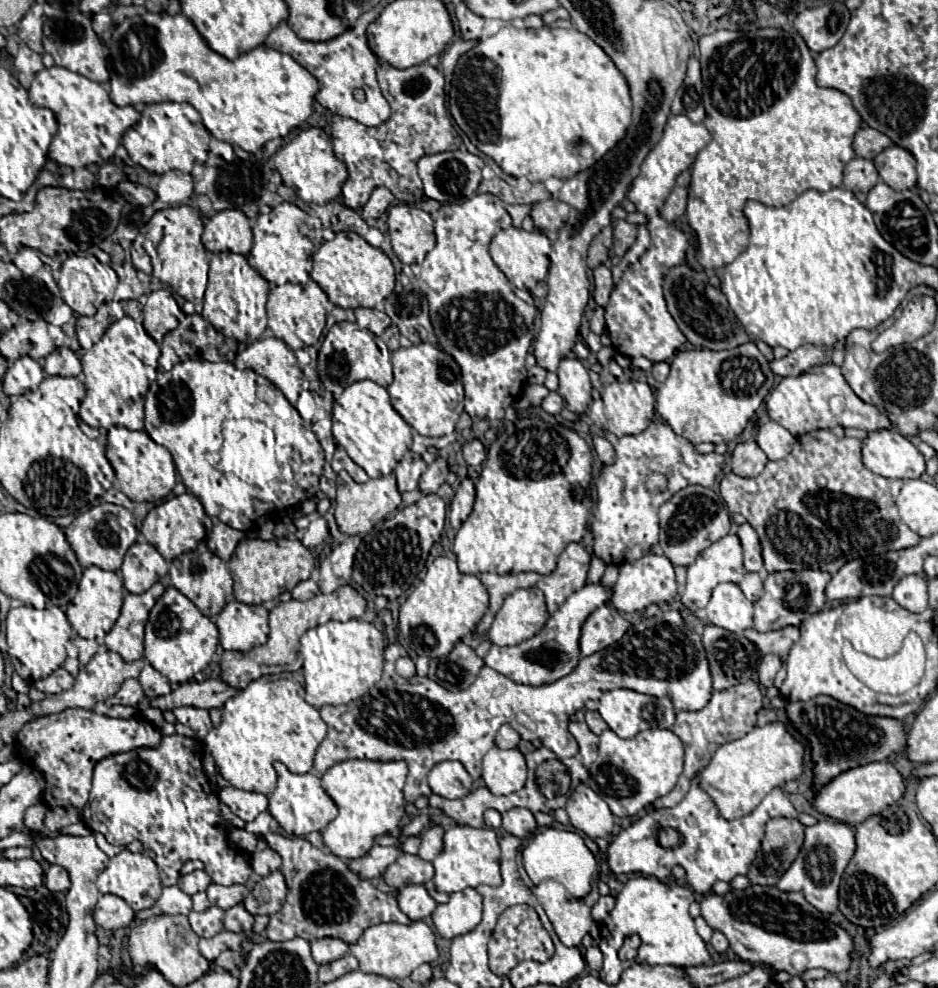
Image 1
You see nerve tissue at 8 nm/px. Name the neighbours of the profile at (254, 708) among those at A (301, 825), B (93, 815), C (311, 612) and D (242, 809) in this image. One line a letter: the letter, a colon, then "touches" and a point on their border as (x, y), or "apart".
A: touches (289, 769)
B: touches (204, 745)
C: touches (267, 675)
D: touches (239, 788)

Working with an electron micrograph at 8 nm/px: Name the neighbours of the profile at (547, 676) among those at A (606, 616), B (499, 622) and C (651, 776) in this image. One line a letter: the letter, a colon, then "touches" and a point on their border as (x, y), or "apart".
A: touches (583, 625)
B: touches (524, 639)
C: apart

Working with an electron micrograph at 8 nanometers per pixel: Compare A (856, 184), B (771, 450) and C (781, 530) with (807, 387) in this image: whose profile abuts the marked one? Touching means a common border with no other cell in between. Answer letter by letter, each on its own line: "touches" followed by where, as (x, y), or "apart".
A: apart
B: touches (782, 425)
C: touches (807, 431)

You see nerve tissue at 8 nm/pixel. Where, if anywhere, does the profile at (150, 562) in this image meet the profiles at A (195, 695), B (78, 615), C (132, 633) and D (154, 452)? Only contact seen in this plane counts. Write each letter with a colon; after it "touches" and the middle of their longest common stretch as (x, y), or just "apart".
A: apart
B: touches (122, 581)
C: touches (144, 591)
D: apart

